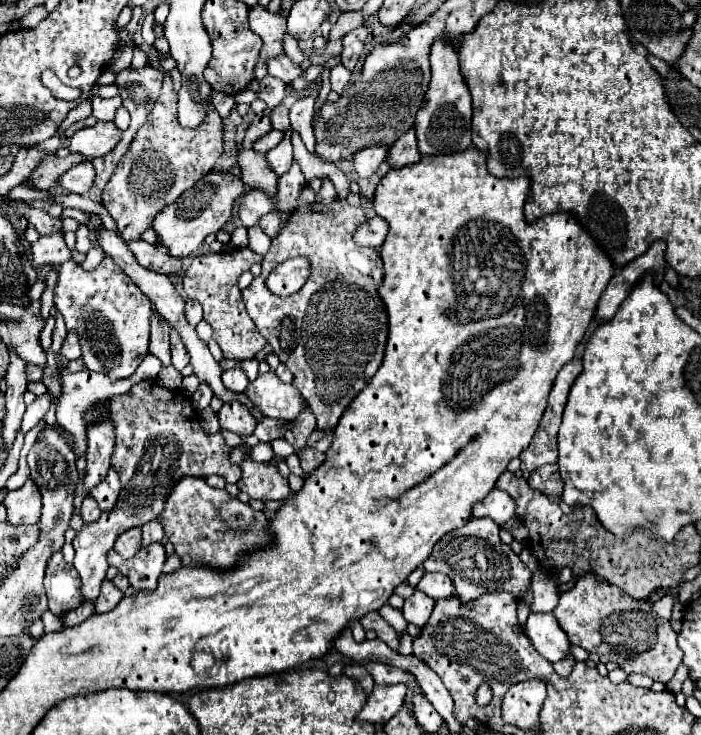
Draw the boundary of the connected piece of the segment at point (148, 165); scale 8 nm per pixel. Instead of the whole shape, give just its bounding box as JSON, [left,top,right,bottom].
[102,75,222,241]

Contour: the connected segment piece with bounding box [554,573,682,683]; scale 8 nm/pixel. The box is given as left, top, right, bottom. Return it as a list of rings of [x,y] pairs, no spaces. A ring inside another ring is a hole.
[[[586,573],[584,577],[576,579],[574,587],[560,595],[558,607],[554,609],[554,617],[558,619],[558,625],[568,635],[570,643],[580,645],[582,649],[586,649],[590,653],[592,651],[598,653],[602,663],[614,663],[620,669],[624,669],[626,673],[644,673],[644,675],[652,677],[654,681],[668,683],[674,677],[678,665],[682,663],[682,653],[676,645],[678,633],[672,629],[672,623],[668,619],[658,617],[650,603],[630,597],[628,593],[624,593],[622,589],[618,589],[610,583],[600,583],[594,573]]]

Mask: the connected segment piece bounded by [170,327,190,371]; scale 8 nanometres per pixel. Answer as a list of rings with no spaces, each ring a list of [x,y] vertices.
[[[172,327],[172,331],[170,331],[170,345],[172,345],[172,365],[178,369],[178,371],[182,371],[188,363],[190,363],[190,359],[188,359],[188,353],[186,353],[186,347],[184,347],[184,343],[182,343],[182,339],[180,339],[180,333]]]

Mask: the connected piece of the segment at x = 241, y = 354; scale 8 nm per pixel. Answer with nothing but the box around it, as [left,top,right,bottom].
[184,247,266,359]

